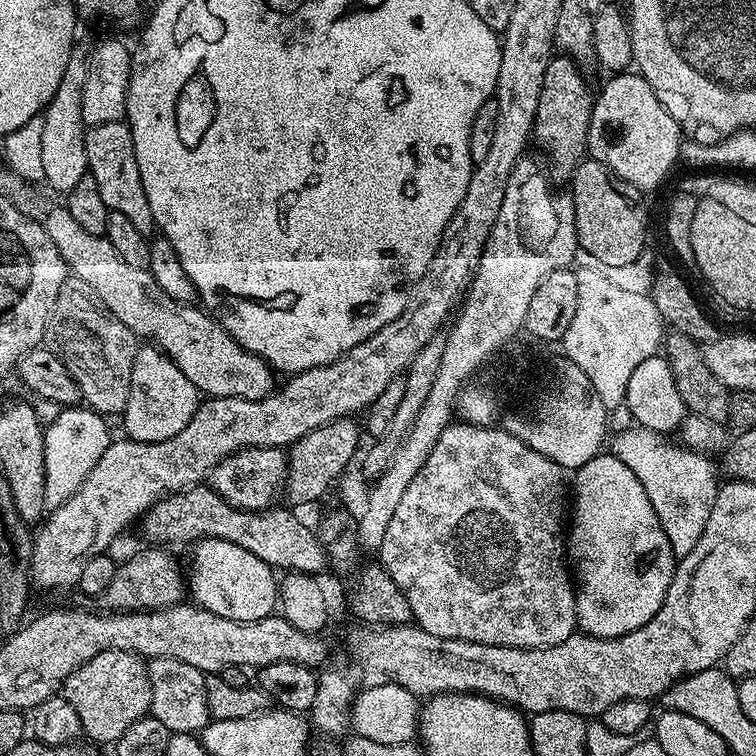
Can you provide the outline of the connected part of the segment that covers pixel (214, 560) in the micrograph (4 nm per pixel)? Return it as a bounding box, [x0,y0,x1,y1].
[190,540,278,622]

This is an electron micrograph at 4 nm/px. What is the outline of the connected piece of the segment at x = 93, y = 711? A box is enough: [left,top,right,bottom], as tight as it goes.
[62,650,152,746]

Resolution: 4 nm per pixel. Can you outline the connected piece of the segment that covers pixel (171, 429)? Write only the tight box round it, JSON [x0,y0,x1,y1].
[122,346,202,442]

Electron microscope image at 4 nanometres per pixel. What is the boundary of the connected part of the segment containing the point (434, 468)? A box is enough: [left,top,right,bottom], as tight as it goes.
[378,422,578,648]

